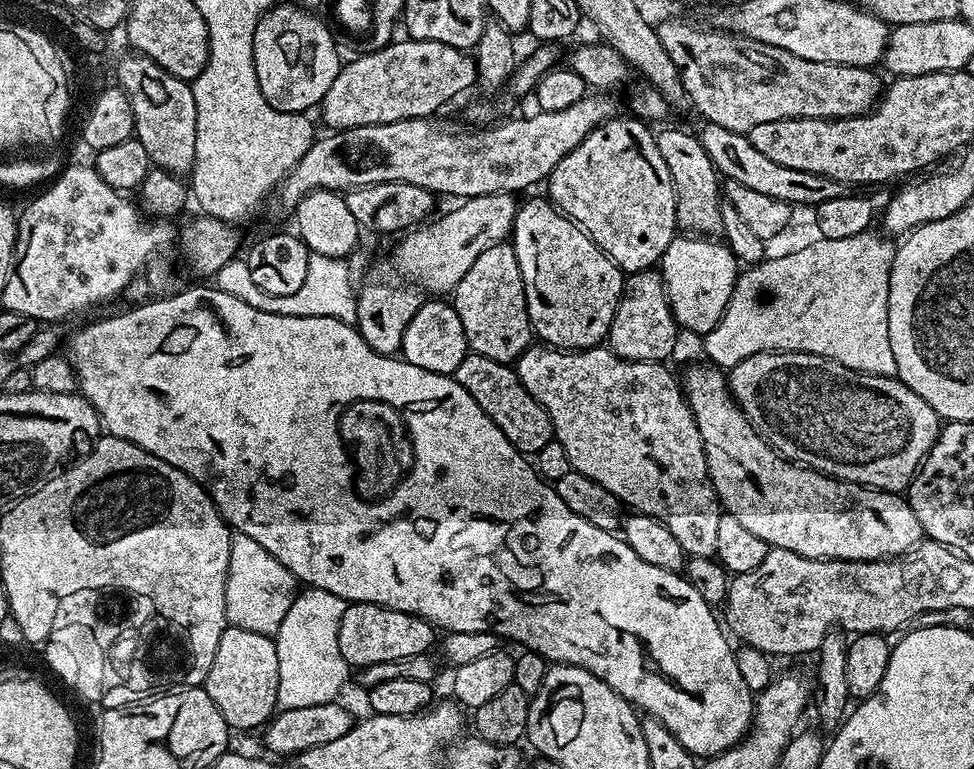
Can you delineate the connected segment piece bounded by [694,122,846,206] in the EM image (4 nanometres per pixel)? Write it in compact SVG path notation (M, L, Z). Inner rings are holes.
M704 122L701 125L700 129L695 129L694 135L700 140L702 150L706 150L710 162L714 162L716 171L725 181L733 180L742 186L750 186L750 190L758 190L758 194L767 194L770 198L778 198L793 206L815 206L822 202L830 202L830 198L845 195L845 185L838 183L834 178L810 174L810 170L790 170L790 166L778 166L778 162L773 162L771 158L766 158L766 154L760 153L744 132L726 130L723 122Z

